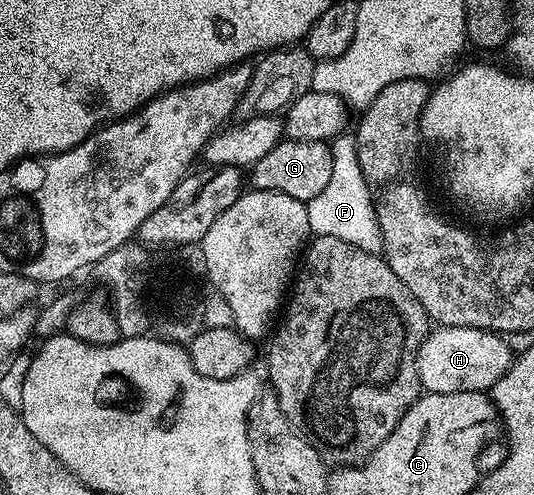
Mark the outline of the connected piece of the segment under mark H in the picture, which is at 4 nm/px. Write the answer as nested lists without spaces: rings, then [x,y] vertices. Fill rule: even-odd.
[[[439,325],[428,332],[427,338],[421,343],[417,355],[417,371],[420,386],[429,393],[460,393],[461,391],[477,391],[482,393],[490,390],[492,385],[509,371],[513,360],[513,350],[500,334],[491,333],[488,329],[473,327],[457,327],[456,325]]]

